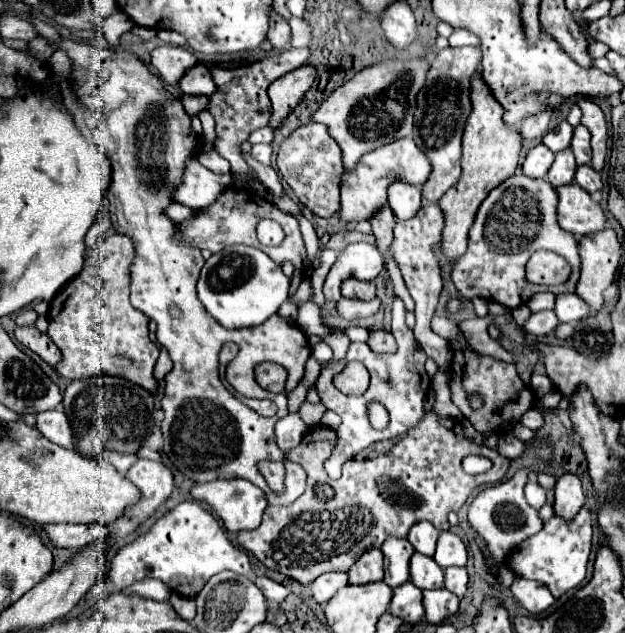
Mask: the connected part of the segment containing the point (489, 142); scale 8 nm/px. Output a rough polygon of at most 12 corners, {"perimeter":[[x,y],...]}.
{"perimeter":[[481,75],[463,133],[461,179],[441,199],[451,265],[491,189],[517,169],[521,135]]}

